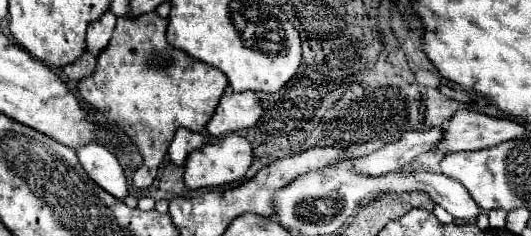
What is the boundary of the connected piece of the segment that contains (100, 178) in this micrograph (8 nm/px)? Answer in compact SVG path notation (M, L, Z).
M90 141L80 145L76 149L76 155L88 177L96 181L102 189L106 189L116 199L124 199L128 195L128 183L124 171L108 147Z

